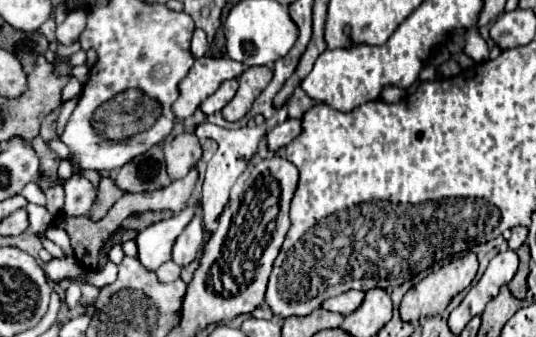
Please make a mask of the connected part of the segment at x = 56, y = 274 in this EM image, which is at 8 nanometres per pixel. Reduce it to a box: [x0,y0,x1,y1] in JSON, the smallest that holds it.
[44,257,86,283]

